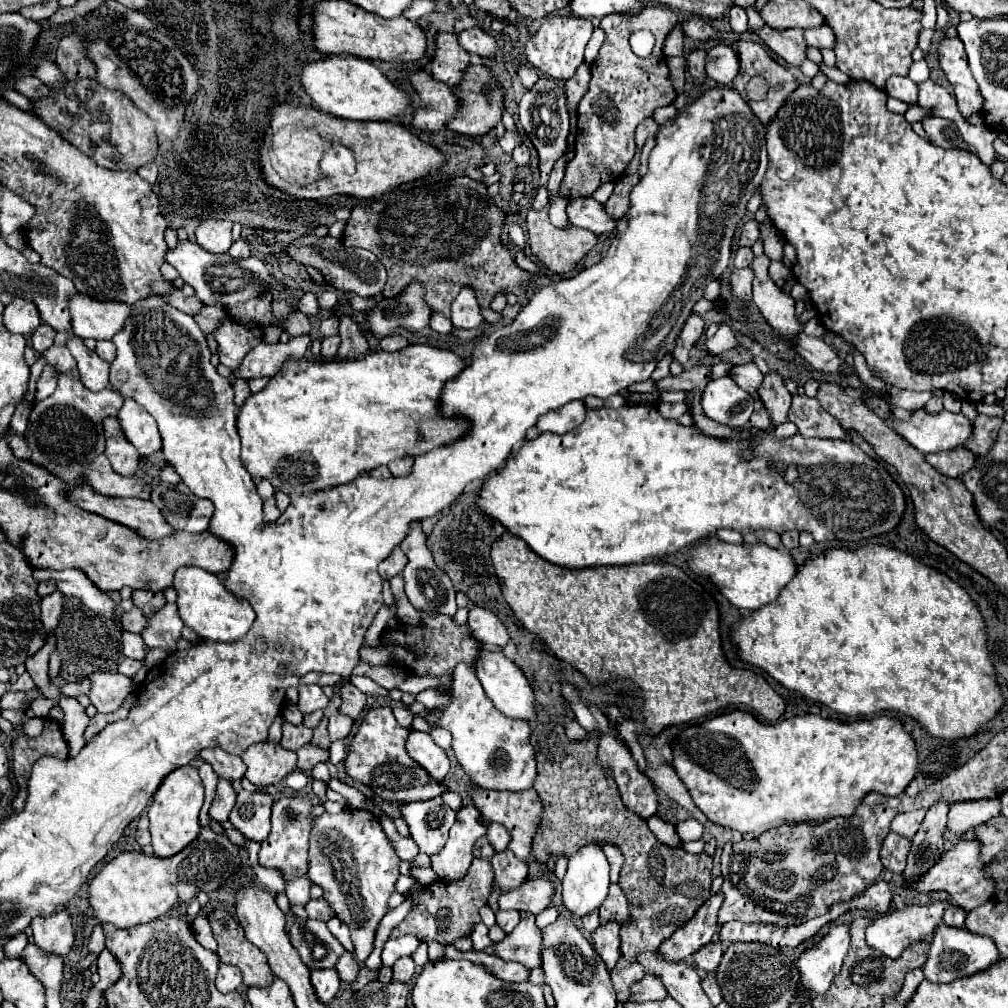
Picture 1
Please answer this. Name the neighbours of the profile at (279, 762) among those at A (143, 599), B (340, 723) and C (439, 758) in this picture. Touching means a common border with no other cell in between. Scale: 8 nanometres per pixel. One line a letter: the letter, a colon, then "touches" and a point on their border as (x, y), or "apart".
A: apart
B: apart
C: apart

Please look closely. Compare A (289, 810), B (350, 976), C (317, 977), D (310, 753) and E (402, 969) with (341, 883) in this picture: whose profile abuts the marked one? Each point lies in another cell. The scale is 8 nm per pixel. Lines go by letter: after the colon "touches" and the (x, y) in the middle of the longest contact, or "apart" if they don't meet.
A: touches (309, 846)
B: touches (356, 959)
C: apart
D: apart
E: apart

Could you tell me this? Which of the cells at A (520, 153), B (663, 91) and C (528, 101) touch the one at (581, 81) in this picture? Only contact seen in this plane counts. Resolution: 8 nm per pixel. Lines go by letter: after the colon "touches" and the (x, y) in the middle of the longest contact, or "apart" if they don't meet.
A: apart
B: touches (586, 91)
C: touches (567, 98)

